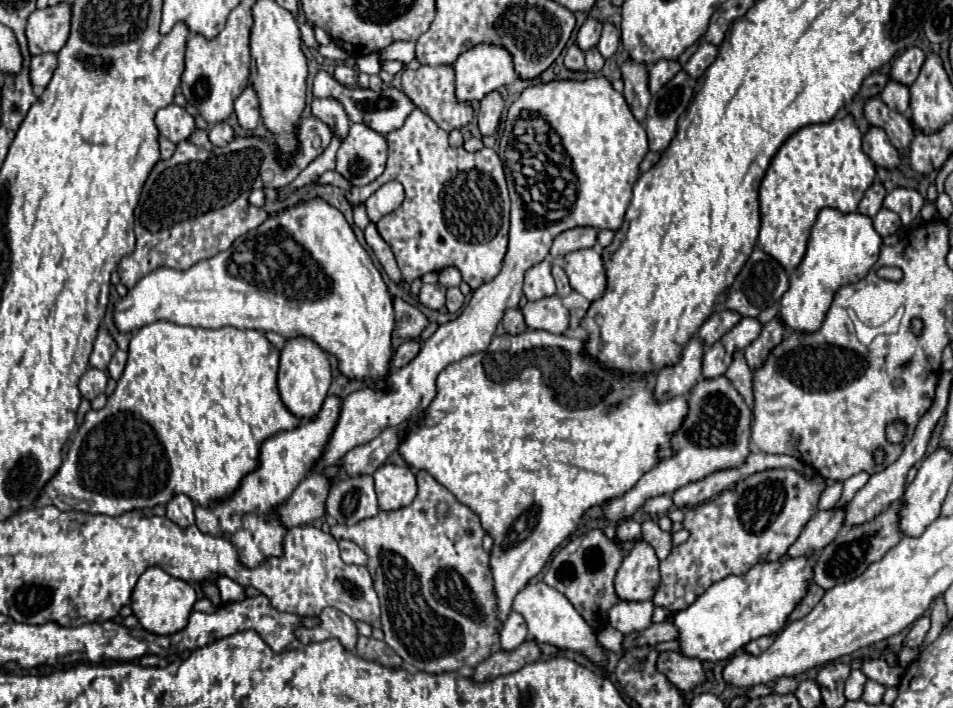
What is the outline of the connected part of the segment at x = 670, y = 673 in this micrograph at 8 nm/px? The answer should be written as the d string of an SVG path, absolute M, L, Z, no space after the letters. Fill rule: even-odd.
M662 652L658 668L682 692L692 692L696 686L706 682L706 670L702 662L698 658L688 658L680 652Z

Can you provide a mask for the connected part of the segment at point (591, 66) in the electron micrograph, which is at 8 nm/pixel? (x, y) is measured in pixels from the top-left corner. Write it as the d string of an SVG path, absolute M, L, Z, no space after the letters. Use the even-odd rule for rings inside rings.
M592 48L590 52L586 52L586 66L590 72L600 72L604 66L604 58L600 56L600 52L596 48Z

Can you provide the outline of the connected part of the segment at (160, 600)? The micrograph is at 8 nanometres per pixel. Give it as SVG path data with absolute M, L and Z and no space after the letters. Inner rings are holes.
M158 566L148 568L138 578L138 582L132 590L134 616L138 618L138 622L142 624L144 630L148 630L152 634L160 634L160 636L170 636L170 634L180 632L188 624L188 616L192 614L194 602L196 602L194 588L188 582L170 576L168 572L164 572Z

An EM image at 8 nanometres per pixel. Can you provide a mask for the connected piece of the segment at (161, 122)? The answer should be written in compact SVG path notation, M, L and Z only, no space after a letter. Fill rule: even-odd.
M170 104L162 110L158 110L156 126L158 126L160 134L166 136L168 140L172 140L174 144L188 140L190 134L196 130L194 118L184 108L180 108L176 104Z

